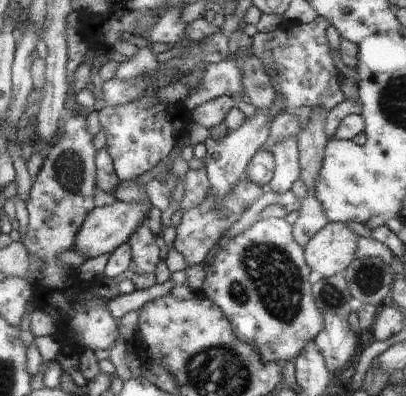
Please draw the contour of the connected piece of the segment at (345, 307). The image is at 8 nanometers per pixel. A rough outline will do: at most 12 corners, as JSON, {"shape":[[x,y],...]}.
{"shape":[[342,273],[319,278],[310,293],[323,328],[315,344],[333,372],[353,356],[354,304]]}

